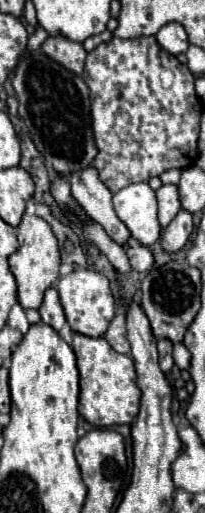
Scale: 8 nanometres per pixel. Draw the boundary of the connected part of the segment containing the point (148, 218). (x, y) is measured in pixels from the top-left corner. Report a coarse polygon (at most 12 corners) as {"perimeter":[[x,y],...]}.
{"perimeter":[[147,183],[113,195],[117,217],[143,245],[161,237]]}

